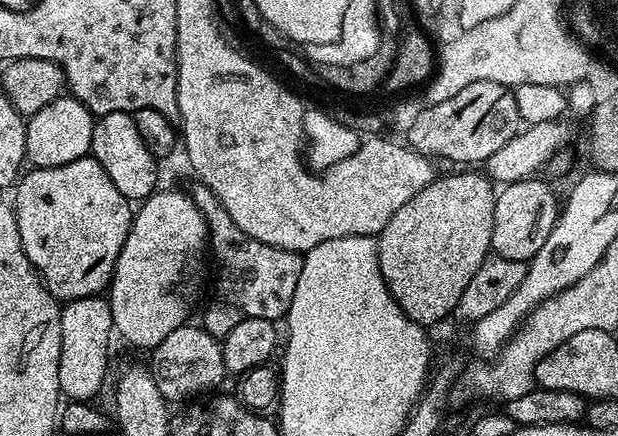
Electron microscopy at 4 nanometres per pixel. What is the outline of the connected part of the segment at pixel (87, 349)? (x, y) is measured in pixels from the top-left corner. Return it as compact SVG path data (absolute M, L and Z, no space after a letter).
M87 296L84 299L71 300L63 305L60 313L62 322L62 343L59 350L58 382L61 395L72 402L88 402L99 392L108 372L110 354L110 336L114 334L111 301L104 296Z

